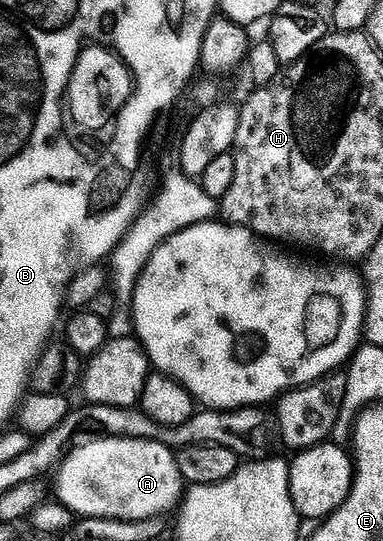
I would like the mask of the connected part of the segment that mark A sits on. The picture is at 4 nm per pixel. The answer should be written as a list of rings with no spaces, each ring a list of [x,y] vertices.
[[[96,436],[81,441],[65,453],[55,474],[55,497],[81,519],[157,518],[167,515],[167,510],[181,501],[186,490],[182,472],[178,472],[173,447],[165,446],[163,442],[153,442],[151,438]]]

